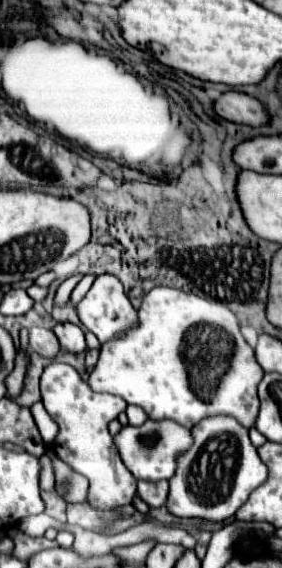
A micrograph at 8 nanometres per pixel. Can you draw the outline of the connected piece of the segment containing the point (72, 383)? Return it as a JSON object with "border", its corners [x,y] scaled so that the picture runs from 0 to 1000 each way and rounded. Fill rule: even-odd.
{"border":[[[184,637],[163,644],[142,669],[142,687],[170,729],[206,746],[184,792],[262,831],[312,842],[319,856],[305,884],[340,898],[418,898],[447,887],[468,887],[468,877],[482,873],[482,842],[418,806],[418,792],[404,789],[397,768],[383,761],[383,743],[418,736],[418,729],[440,725],[454,711],[418,697],[326,690],[284,658],[220,637]]]}

